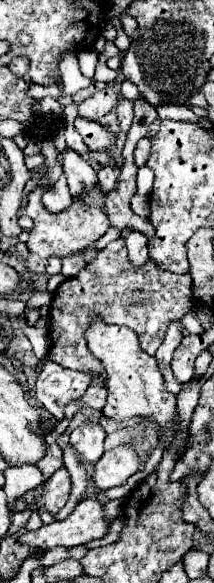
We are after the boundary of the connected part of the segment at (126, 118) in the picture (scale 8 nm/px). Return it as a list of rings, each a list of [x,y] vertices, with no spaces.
[[[121,97],[119,103],[117,103],[117,107],[115,107],[115,111],[117,111],[117,117],[119,117],[121,131],[127,133],[131,121],[133,121],[133,103],[131,103],[129,99],[123,99],[123,97]]]

